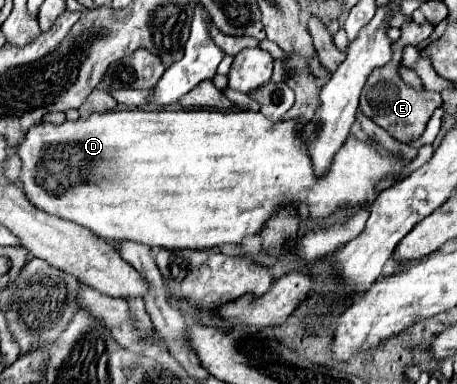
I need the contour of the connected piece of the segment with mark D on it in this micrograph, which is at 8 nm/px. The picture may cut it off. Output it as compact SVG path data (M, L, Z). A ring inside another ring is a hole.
M112 110L106 114L92 114L90 118L80 118L76 122L64 122L60 126L42 122L40 126L34 126L28 130L26 140L22 146L18 146L18 156L22 160L22 188L28 200L54 216L60 216L64 220L78 222L80 226L86 226L96 236L104 240L132 240L140 242L152 248L214 248L222 244L242 244L244 236L252 236L262 232L262 226L266 226L266 218L274 214L274 206L278 202L294 202L294 208L300 204L306 204L308 218L322 220L338 210L352 210L352 208L364 208L370 206L376 196L380 194L376 190L376 184L388 176L398 178L406 166L410 164L404 160L402 154L382 154L380 144L372 138L360 140L356 136L348 136L344 146L334 156L334 162L330 164L330 170L322 174L322 178L314 178L314 166L310 162L310 150L306 150L306 140L302 138L302 130L296 130L298 122L270 122L262 112L250 112L250 110Z

